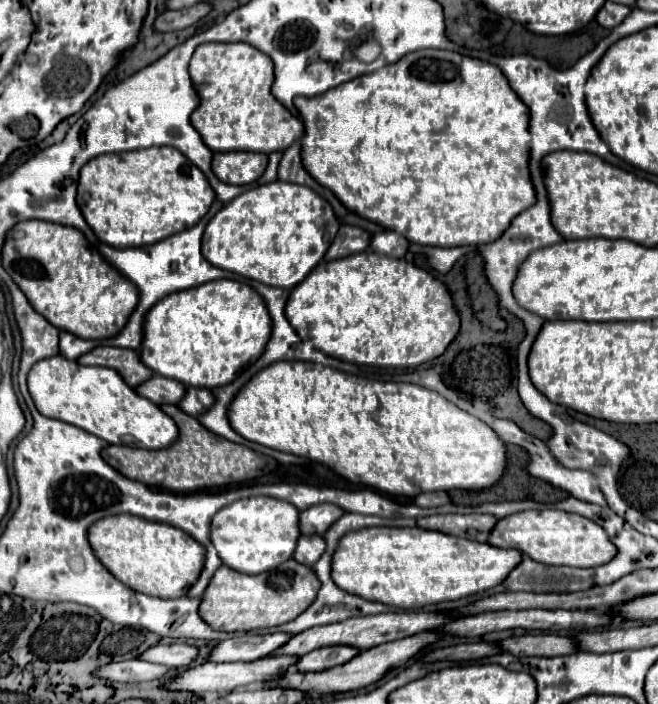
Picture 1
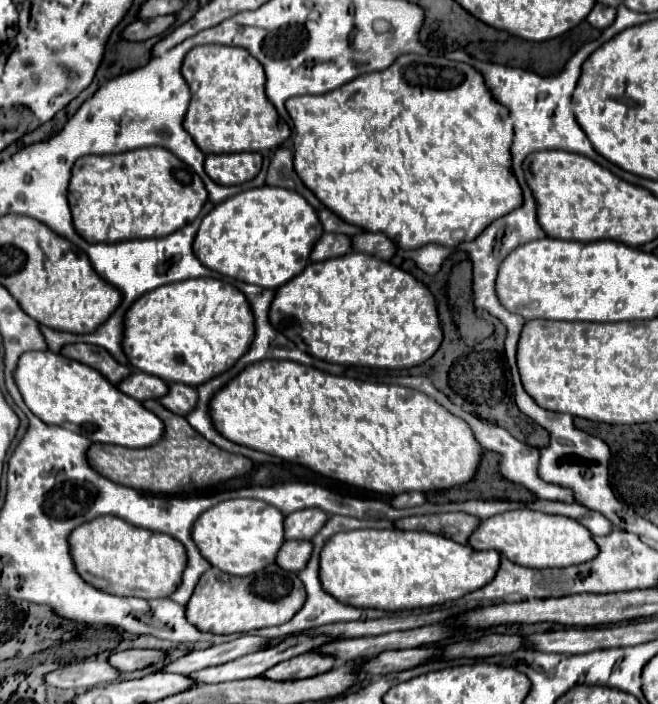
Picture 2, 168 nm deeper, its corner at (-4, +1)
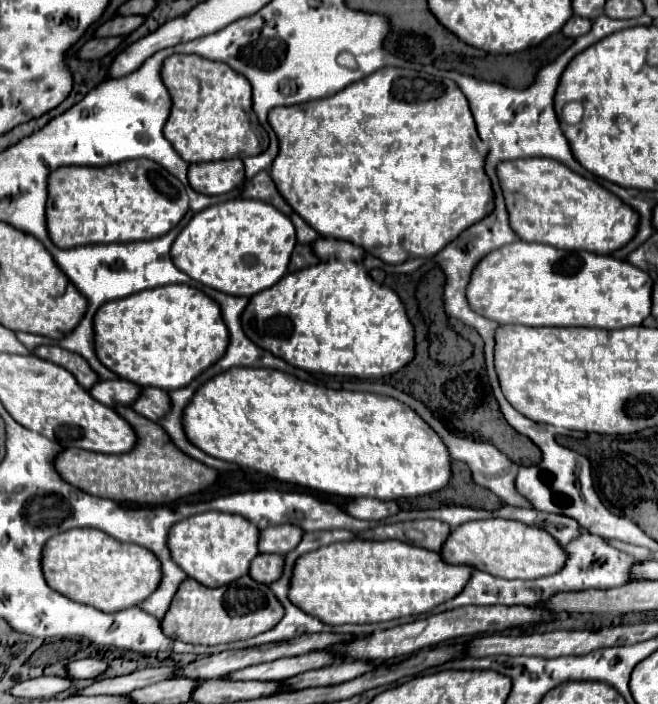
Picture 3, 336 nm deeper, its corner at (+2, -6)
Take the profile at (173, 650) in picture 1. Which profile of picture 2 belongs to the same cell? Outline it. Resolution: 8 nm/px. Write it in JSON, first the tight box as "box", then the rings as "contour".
{"box":[109,650,165,672],"contour":[[[125,650],[125,652],[113,654],[109,662],[123,672],[133,672],[133,670],[141,670],[151,664],[157,664],[163,658],[165,658],[163,650]]]}

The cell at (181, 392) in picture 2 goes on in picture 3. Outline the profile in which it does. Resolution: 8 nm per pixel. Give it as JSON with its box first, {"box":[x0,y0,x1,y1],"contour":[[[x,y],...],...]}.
{"box":[131,387,171,421],"contour":[[[143,387],[139,397],[131,403],[131,407],[133,411],[137,411],[139,415],[145,415],[147,419],[159,421],[171,409],[171,403],[169,403],[167,391],[157,387]]]}

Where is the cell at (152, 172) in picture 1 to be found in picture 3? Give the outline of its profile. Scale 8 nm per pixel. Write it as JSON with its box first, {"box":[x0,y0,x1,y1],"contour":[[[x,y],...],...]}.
{"box":[47,159,189,249],"contour":[[[149,159],[121,161],[107,167],[59,167],[47,177],[47,231],[59,249],[71,249],[93,243],[127,243],[155,239],[171,231],[187,213],[189,199],[183,183],[169,175],[161,165]]]}

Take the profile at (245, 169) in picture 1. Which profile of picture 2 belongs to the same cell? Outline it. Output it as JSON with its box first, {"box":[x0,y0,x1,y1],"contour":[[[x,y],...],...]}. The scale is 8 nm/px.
{"box":[205,152,263,184],"contour":[[[237,152],[237,154],[209,154],[205,158],[205,172],[217,184],[243,184],[253,180],[263,164],[259,152]]]}

